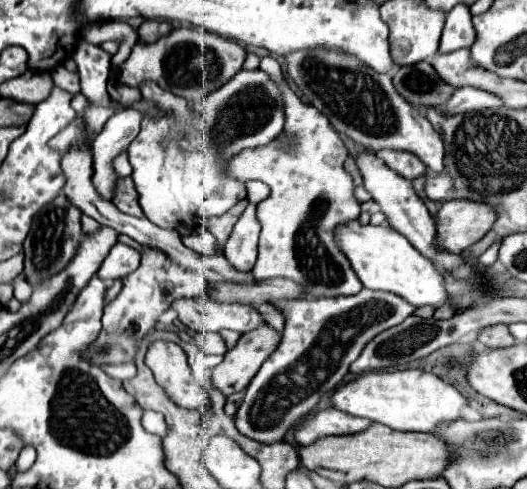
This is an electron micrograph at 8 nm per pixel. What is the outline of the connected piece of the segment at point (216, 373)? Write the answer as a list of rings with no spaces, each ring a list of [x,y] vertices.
[[[269,325],[241,335],[239,343],[225,353],[223,363],[213,369],[213,385],[225,397],[247,389],[257,369],[279,347],[279,343],[281,333]]]

